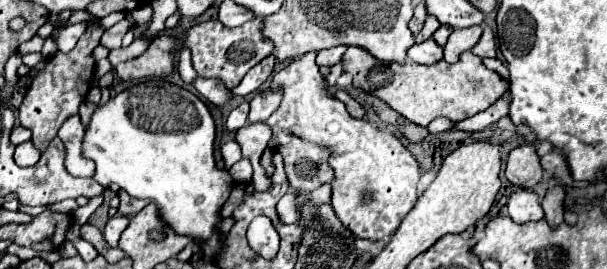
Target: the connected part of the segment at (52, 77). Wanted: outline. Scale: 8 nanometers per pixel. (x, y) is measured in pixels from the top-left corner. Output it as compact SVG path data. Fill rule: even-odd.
M94 22L94 26L86 30L86 34L78 40L72 52L68 54L56 52L48 60L40 76L32 80L32 86L26 92L20 106L20 124L32 130L32 142L40 152L44 152L48 148L48 142L52 142L52 138L58 136L62 122L66 122L70 116L76 116L80 104L86 100L86 94L92 88L92 78L94 78L94 60L90 58L90 54L100 44L102 32L104 30L98 28Z

